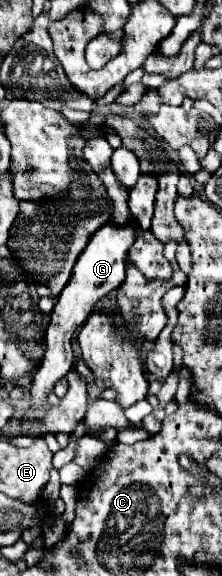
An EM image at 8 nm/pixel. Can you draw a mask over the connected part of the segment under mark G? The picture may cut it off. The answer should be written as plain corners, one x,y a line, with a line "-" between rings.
106,223
104,227
100,227
92,235
90,243
86,245
82,255
78,257
78,261
74,265
72,279
68,281
68,285
64,287
64,291
56,299
54,311
50,315
50,325
46,329
46,353
44,353
44,359
36,371
36,377
34,377
34,387
30,393
32,409
28,413
36,413
38,409
42,409
48,393
54,389
54,383
58,379
62,379
74,367
74,353
72,353
70,339
72,339
74,331
86,321
86,317
96,307
96,303
124,281
124,277
126,277
126,253
130,249
132,241
134,241
134,225
116,227
112,223

